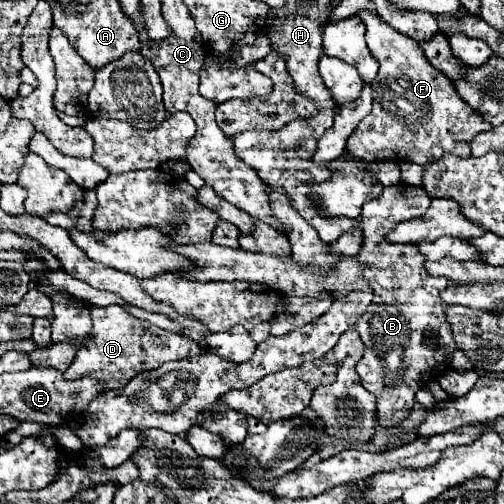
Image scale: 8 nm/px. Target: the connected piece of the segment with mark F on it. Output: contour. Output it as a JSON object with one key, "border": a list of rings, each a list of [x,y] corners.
{"border":[[[357,12],[367,26],[367,46],[379,62],[379,74],[371,82],[373,110],[357,124],[347,140],[347,152],[365,162],[415,162],[427,166],[443,154],[469,158],[469,142],[489,128],[453,88],[453,82],[433,68],[413,38],[405,38],[379,16]]]}

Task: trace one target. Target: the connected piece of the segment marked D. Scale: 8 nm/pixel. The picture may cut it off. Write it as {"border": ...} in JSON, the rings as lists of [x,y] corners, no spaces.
{"border":[[[93,306],[91,318],[93,318],[93,330],[89,334],[91,338],[87,338],[85,346],[77,352],[73,364],[63,374],[67,380],[77,380],[85,376],[95,378],[101,382],[99,390],[103,392],[125,386],[125,382],[135,378],[139,372],[153,370],[165,362],[201,354],[201,348],[191,338],[165,332],[151,322],[131,316],[121,306],[105,306],[105,308]]]}

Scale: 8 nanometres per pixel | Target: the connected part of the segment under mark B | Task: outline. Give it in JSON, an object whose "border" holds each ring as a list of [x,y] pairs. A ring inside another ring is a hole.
{"border":[[[399,182],[395,186],[383,188],[383,194],[379,198],[365,202],[365,206],[361,208],[361,212],[363,212],[361,222],[363,222],[363,236],[365,238],[363,238],[363,246],[357,254],[357,258],[361,264],[367,264],[367,268],[363,268],[363,276],[369,282],[369,286],[373,290],[373,302],[377,302],[377,304],[369,304],[367,312],[357,322],[357,330],[361,334],[361,340],[365,342],[365,354],[363,354],[361,362],[357,364],[357,374],[363,382],[363,386],[377,396],[377,420],[385,428],[395,428],[403,420],[409,418],[409,412],[415,404],[415,392],[423,386],[423,382],[437,378],[441,370],[447,372],[449,364],[451,364],[451,356],[457,350],[457,346],[453,342],[451,326],[445,316],[447,304],[439,296],[441,290],[445,290],[445,286],[451,284],[451,280],[429,276],[425,270],[425,258],[417,250],[417,246],[393,244],[389,240],[385,240],[387,234],[393,230],[393,226],[397,226],[399,222],[421,218],[425,214],[425,210],[429,208],[429,202],[431,202],[431,196],[425,190],[419,190],[415,186]]]}

